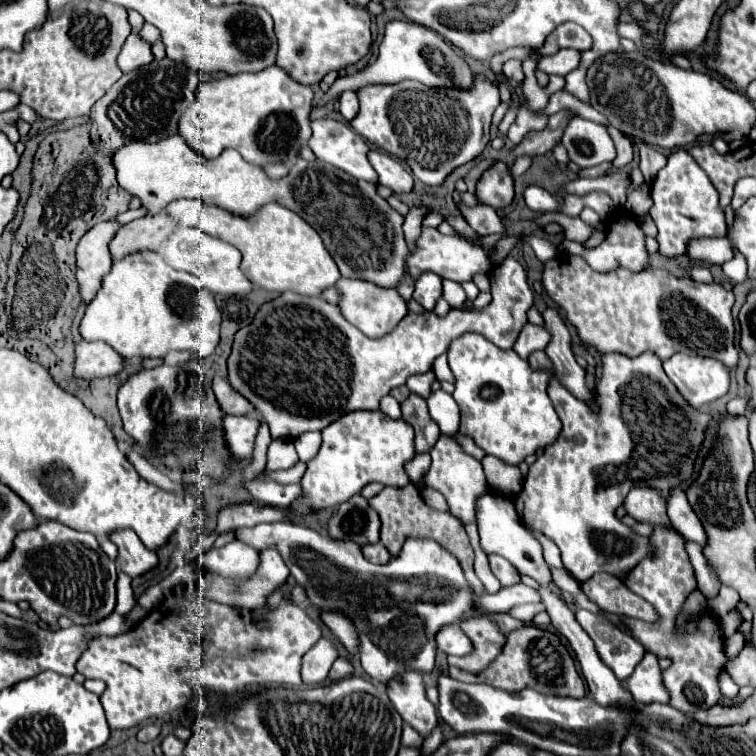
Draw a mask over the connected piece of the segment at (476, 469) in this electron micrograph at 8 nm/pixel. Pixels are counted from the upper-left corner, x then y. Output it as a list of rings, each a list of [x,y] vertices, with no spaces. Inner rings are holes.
[[[441,435],[439,441],[435,443],[435,447],[429,453],[431,453],[431,467],[423,473],[419,487],[425,487],[425,489],[431,487],[431,489],[443,493],[443,497],[447,499],[453,515],[457,515],[463,523],[473,521],[475,519],[475,497],[483,489],[489,489],[481,463],[477,459],[473,459],[471,455],[467,455],[455,443],[455,439],[451,435]]]

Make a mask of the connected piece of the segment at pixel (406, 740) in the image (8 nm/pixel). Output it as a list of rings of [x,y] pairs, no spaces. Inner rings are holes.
[[[403,725],[403,737],[401,737],[401,745],[403,747],[421,747],[423,739],[419,737],[419,733],[413,733],[411,725]]]

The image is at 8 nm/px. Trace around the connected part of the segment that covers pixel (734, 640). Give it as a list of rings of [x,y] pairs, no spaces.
[[[735,629],[735,633],[733,633],[731,637],[727,637],[725,633],[723,633],[723,637],[725,637],[725,655],[730,659],[736,657],[743,647],[743,635],[741,635],[741,633],[737,633],[737,629]]]

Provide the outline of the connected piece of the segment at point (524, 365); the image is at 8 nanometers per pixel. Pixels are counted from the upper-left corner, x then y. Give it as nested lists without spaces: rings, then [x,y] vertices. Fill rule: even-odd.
[[[467,333],[465,337],[455,339],[449,345],[447,353],[449,353],[449,367],[455,375],[453,399],[461,409],[459,431],[463,435],[473,437],[473,441],[487,455],[499,457],[509,465],[519,465],[527,455],[533,455],[539,447],[547,447],[551,445],[551,441],[555,441],[561,429],[561,421],[547,395],[547,381],[549,381],[547,373],[531,371],[529,363],[521,359],[515,351],[497,349],[491,341],[487,341],[483,335],[477,335],[477,333]]]

